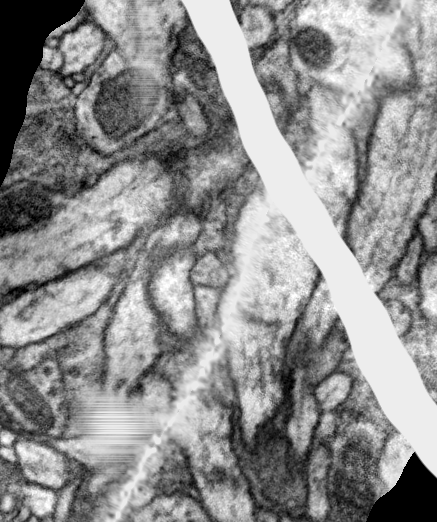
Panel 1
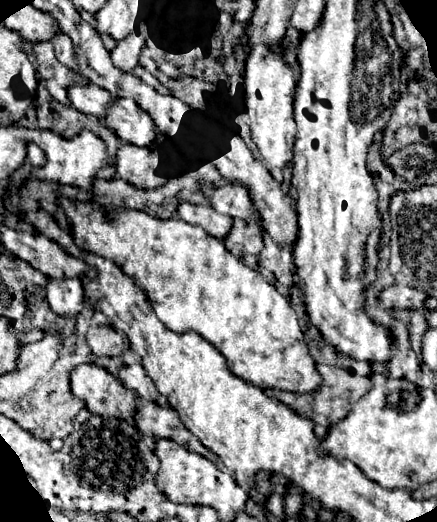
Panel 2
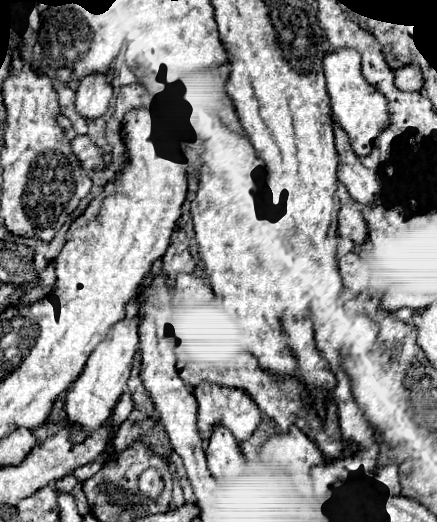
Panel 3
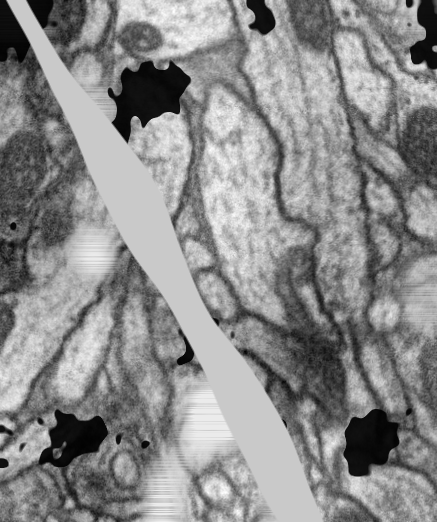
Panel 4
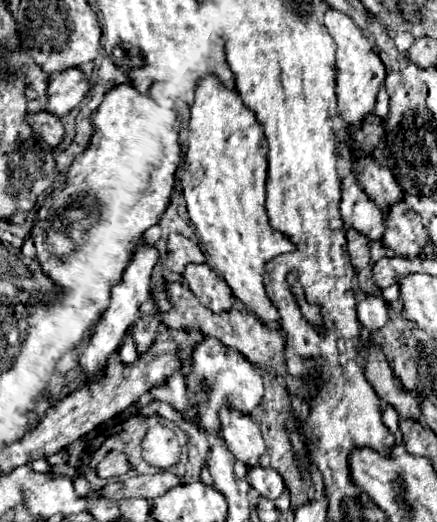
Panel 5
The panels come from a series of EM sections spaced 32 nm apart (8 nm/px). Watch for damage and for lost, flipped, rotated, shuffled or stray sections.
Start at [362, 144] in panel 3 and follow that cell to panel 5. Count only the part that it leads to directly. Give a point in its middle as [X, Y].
[360, 72]

